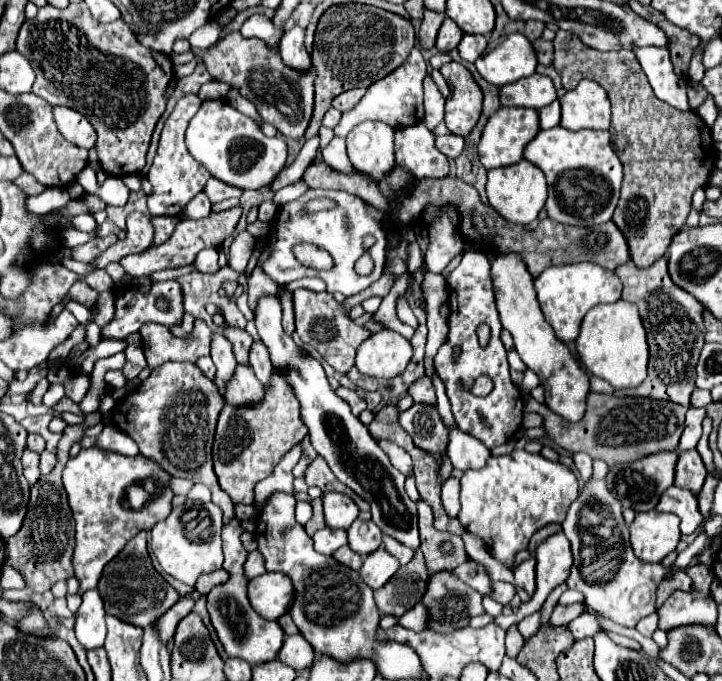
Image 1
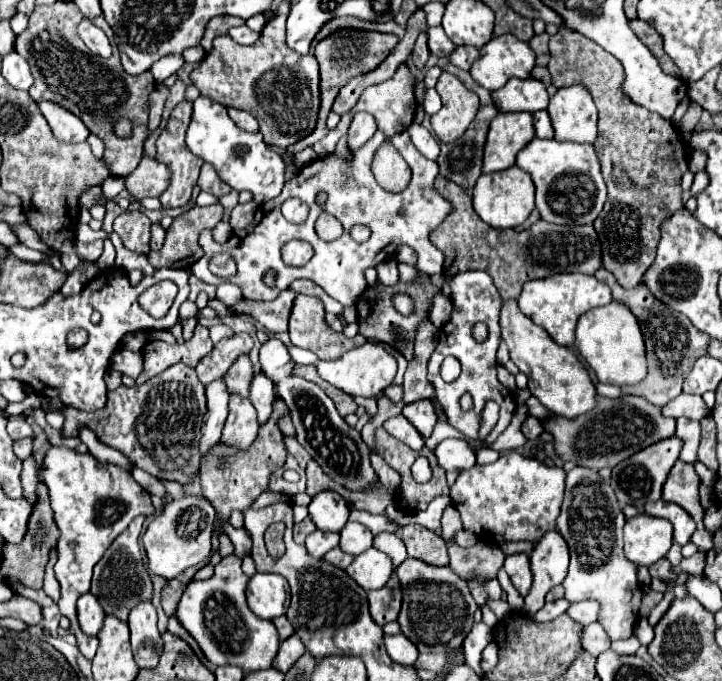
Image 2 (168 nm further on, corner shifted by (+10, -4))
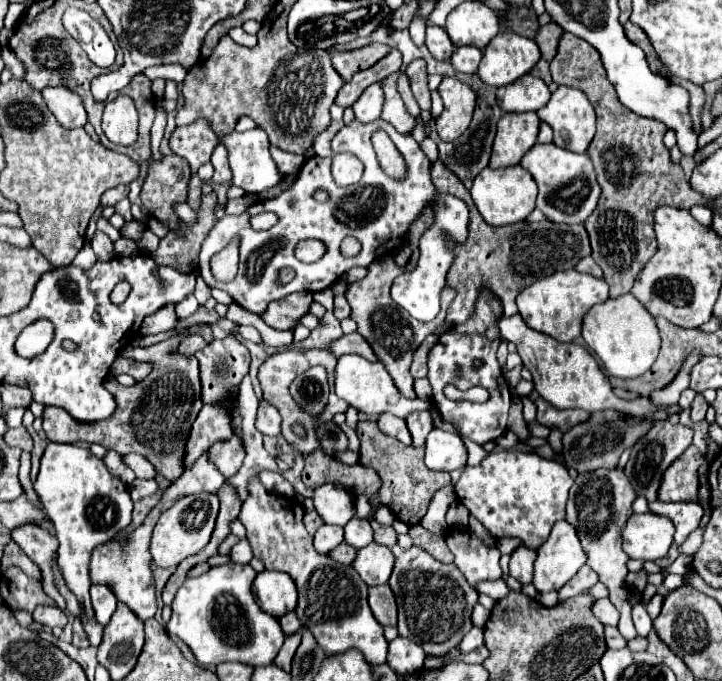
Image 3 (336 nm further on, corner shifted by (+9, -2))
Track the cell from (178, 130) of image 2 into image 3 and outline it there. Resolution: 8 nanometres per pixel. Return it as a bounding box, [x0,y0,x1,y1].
[170,119,218,175]

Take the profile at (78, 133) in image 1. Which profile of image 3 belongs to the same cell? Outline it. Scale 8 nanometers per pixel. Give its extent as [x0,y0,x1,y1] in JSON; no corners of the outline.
[42,87,86,129]

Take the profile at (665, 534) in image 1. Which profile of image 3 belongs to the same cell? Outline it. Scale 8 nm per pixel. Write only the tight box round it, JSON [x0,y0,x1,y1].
[624,513,674,561]

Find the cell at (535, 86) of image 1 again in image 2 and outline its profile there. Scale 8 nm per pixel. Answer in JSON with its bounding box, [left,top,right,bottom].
[493,79,549,111]

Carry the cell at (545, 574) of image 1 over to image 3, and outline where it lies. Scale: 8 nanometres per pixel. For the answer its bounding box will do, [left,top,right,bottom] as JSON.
[534,521,586,593]

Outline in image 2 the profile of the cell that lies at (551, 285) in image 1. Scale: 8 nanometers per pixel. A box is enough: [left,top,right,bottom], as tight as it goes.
[519,273,611,345]

